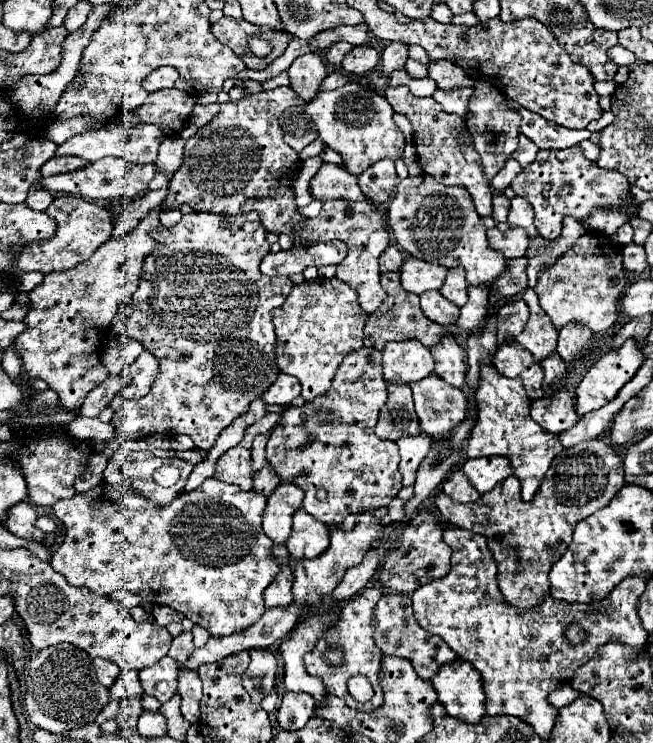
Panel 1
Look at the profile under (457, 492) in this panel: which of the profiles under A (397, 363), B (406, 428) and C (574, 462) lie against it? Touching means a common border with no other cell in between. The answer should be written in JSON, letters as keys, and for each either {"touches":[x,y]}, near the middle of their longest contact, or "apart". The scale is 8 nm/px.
{"A":"apart","B":"apart","C":{"touches":[457,501]}}

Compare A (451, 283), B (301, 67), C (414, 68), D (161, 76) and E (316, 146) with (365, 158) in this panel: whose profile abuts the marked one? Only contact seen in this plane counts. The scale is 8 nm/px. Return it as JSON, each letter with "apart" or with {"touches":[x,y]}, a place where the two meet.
{"A":"apart","B":{"touches":[313,97]},"C":"apart","D":"apart","E":{"touches":[323,141]}}

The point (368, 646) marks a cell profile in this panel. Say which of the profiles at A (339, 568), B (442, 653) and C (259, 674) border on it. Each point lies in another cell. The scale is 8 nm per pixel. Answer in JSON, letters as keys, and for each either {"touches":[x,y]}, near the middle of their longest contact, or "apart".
{"A":{"touches":[317,643]},"B":{"touches":[373,625]},"C":"apart"}

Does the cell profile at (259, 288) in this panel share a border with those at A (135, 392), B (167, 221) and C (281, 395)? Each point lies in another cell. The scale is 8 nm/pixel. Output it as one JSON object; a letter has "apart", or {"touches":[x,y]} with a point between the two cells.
{"A":{"touches":[155,377]},"B":{"touches":[173,225]},"C":{"touches":[271,385]}}

